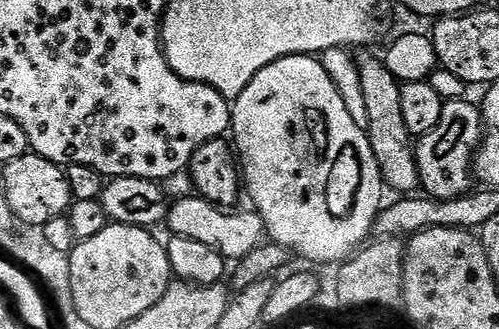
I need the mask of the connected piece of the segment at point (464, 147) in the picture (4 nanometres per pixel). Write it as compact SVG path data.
M445 101L439 124L416 142L419 185L430 198L448 199L470 192L475 181L475 158L483 140L481 111L469 101Z

